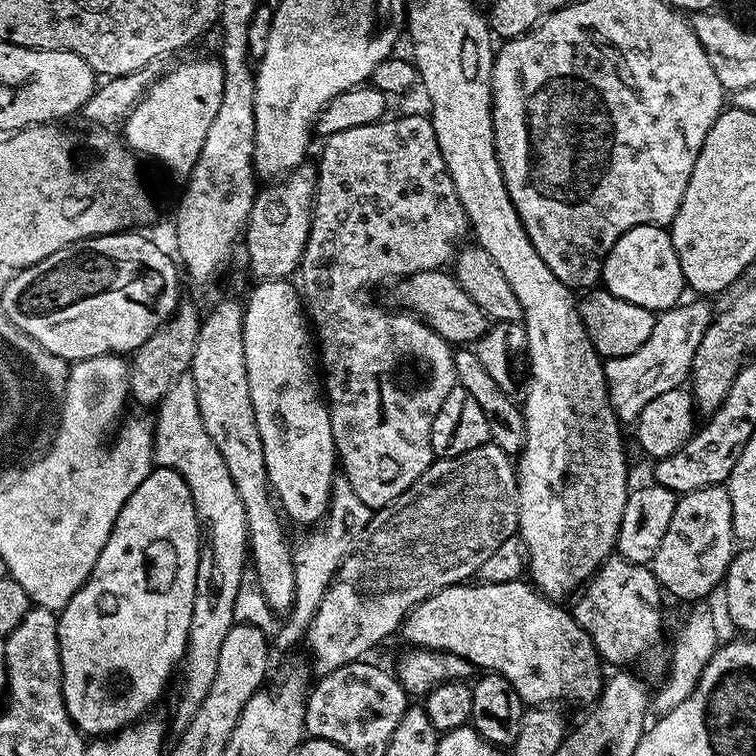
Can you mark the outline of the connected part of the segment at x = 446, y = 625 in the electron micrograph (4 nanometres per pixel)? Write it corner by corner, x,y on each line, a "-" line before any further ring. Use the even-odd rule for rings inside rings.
523,579
501,584
472,583
474,582
453,584
417,604
402,625
402,633
410,642
408,644
417,649
453,652
469,660
477,669
499,672
511,682
521,701
528,706
544,706
549,702
560,702
556,701
560,699
592,702
599,697
602,691
600,654
586,630
578,626
575,615
569,609
567,612
560,608
564,606
555,600
549,600

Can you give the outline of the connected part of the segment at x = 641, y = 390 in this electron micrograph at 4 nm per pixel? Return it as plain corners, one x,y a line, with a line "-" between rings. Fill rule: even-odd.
692,299
696,300
689,304
681,302
659,313
650,338
646,338
638,350
629,356
614,356
603,361
608,398
621,421
635,422
646,402
654,402
658,394
679,388
689,379
698,342
702,342
702,334
714,319
714,308
704,301
707,299

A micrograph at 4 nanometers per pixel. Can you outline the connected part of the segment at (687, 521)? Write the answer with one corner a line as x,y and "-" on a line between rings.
708,484
693,492
684,492
676,501
674,516
657,552
650,561
652,573
665,593
680,600
700,600
721,587
734,555
732,507
727,487

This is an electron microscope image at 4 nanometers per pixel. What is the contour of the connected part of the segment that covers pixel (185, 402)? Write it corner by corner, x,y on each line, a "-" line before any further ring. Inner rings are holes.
185,374
183,376
180,376
179,378
177,378
174,381
174,383
172,383
172,385
170,386
170,390
167,392
167,394
165,394
164,397
162,397
162,399
160,399
159,405
155,409
155,412
156,412
156,416
154,415
154,460
155,460
155,463
157,465
160,465
160,466
163,466
166,468
172,468
178,474
182,474
182,478
186,482
186,486
188,487
188,489
190,490
190,494
194,498
194,506
196,507
196,516
200,520
200,530
202,533
202,543
200,546
200,565
198,566
198,574
196,575
196,593
194,594
194,606
192,607
192,617
190,618
190,630
188,631
188,650
187,650
187,652
185,652
184,659
182,661
182,672
183,672
183,668
184,668
184,697
182,697
181,700
178,701
176,704
176,724
178,726
177,729
183,730
183,729
187,728
188,723
190,723
192,721
193,714
196,713
196,711
198,710
198,706
206,698
206,694
208,693
208,691
210,690
210,686
214,682
214,674
218,670
218,654
222,654
222,642
226,642
226,634
230,634
230,630
232,629
232,626
234,623
234,602
238,598
238,590
240,589
241,584
245,583
245,580
246,580
246,576
244,576
244,564
245,564
245,568
246,568
246,563
249,561
249,558
250,558
250,549
248,546
248,527
246,526
246,510
242,506
242,498
238,498
238,490
236,489
236,486
234,484
234,478
232,478
230,476
230,470
228,470
226,468
226,462
224,461
222,454
218,450
218,446
216,446
214,444
214,442
210,438
210,434
206,430
206,426
204,425
204,422
202,420
202,414
198,410
198,390
196,389
196,386
195,386
194,382
192,381
191,375

